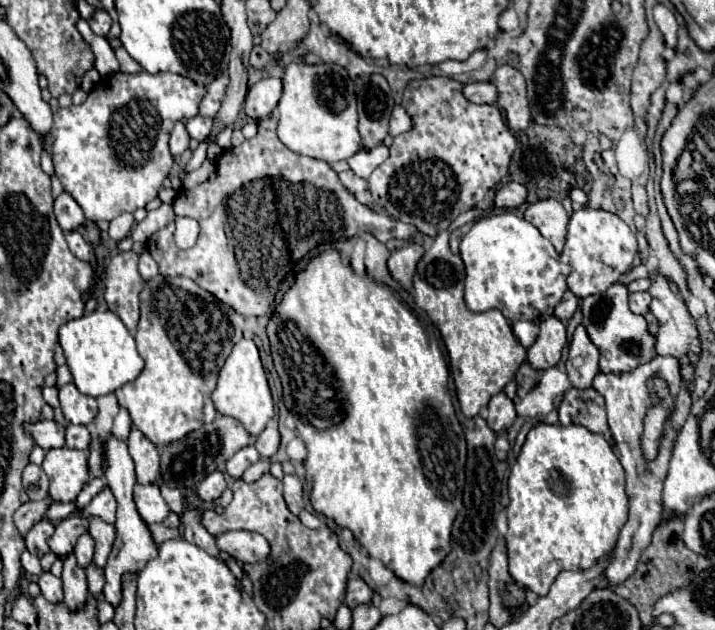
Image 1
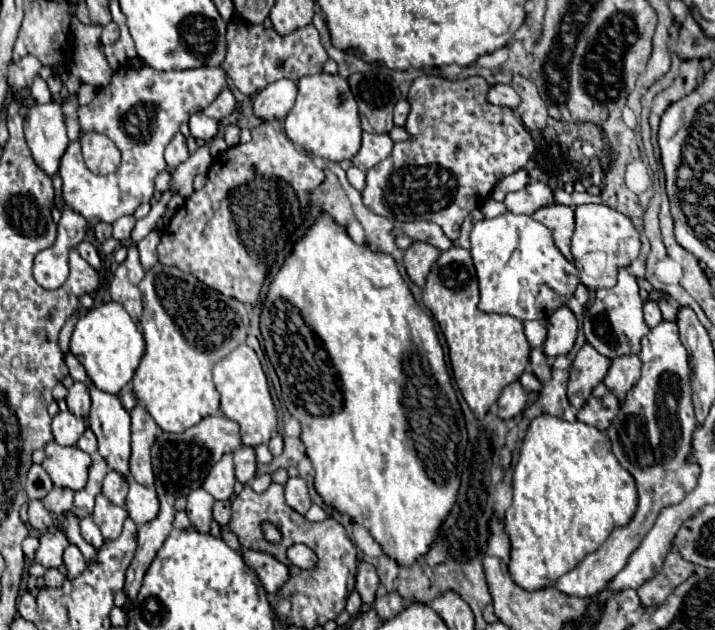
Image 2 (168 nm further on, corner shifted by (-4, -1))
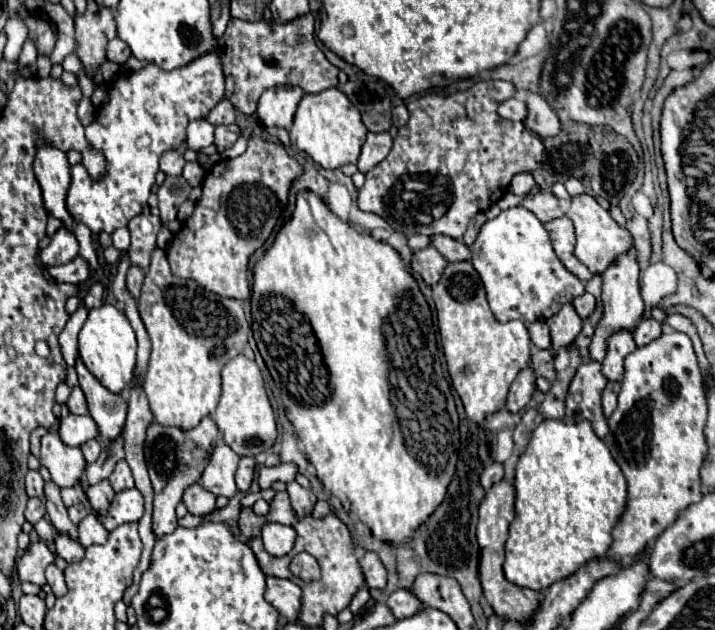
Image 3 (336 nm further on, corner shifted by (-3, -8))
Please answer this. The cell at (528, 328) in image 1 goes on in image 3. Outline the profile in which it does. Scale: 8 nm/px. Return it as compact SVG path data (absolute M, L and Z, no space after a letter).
M535 321L527 325L531 341L539 347L539 349L549 349L551 347L551 337L549 337L549 327L545 321Z

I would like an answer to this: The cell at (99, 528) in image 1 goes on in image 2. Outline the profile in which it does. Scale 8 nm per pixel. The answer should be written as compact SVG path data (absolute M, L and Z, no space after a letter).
M98 494L92 518L94 518L96 526L100 528L102 536L108 542L108 540L116 540L116 536L120 536L122 524L128 518L128 512L124 508L120 508L120 506L110 504L102 494Z

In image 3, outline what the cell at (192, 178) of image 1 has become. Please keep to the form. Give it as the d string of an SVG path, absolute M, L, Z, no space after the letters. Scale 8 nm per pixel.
M135 215L127 229L131 233L131 247L127 249L127 255L133 265L147 269L151 261L151 251L155 249L157 231L161 227L159 217L155 215Z

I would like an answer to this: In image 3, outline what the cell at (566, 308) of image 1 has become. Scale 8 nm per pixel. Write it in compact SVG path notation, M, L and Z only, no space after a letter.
M583 293L583 295L579 295L579 297L573 301L573 305L575 305L579 317L581 317L581 319L587 319L587 317L595 311L595 297L593 297L591 293Z

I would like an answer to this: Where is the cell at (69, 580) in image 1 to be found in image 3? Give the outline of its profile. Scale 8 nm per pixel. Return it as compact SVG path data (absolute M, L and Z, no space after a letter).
M57 533L55 547L57 547L57 555L63 557L65 561L81 561L85 555L81 543L77 539L71 539L67 533Z

